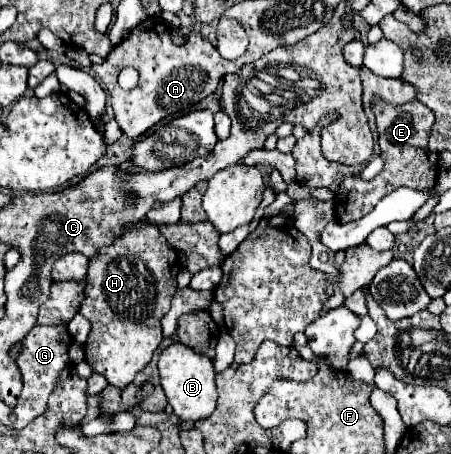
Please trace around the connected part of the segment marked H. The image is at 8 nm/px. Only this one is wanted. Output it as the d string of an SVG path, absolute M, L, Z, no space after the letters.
M138 224L120 236L114 244L100 248L100 252L88 262L88 278L90 286L86 286L86 298L80 306L80 314L88 318L92 324L90 336L84 344L86 362L94 372L102 374L108 384L116 388L126 388L134 376L148 366L154 350L162 342L160 320L170 310L170 300L176 292L176 272L178 272L178 254L176 250L162 238L154 224Z

